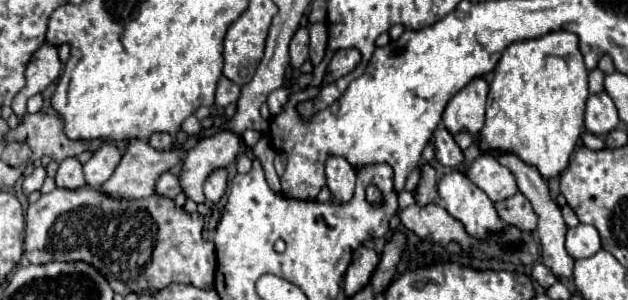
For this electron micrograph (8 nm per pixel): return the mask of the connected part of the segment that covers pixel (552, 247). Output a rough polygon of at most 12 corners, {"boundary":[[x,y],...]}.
{"boundary":[[488,150],[516,176],[538,214],[542,262],[570,278],[574,258],[564,248],[566,222],[548,180],[512,152]]}

